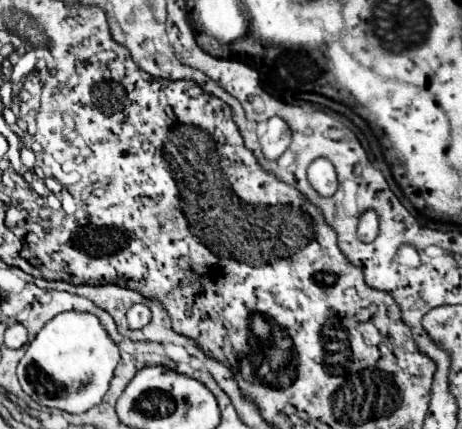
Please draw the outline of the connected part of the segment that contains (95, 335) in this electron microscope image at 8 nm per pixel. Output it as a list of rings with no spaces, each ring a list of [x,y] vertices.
[[[65,311],[53,317],[27,345],[17,377],[23,391],[39,405],[83,413],[105,397],[117,363],[119,347],[111,341],[101,321],[93,313]]]

